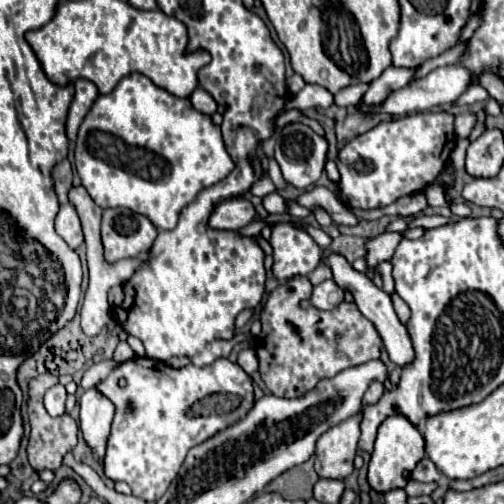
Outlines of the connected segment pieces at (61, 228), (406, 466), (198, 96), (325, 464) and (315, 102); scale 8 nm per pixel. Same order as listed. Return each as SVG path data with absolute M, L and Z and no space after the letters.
M63 204L57 220L55 220L55 230L57 234L75 250L83 244L83 230L81 230L81 220L79 214L75 212L73 204Z
M403 414L387 416L377 430L375 448L373 448L371 460L369 460L369 476L367 478L369 478L371 488L377 492L403 488L407 484L411 470L417 466L417 462L423 458L423 454L425 454L425 440L423 440L421 432L417 430L417 426L411 424Z
M197 88L197 90L191 94L191 102L193 102L193 106L195 106L199 112L203 112L203 114L215 114L215 112L217 112L217 102L215 102L215 98L213 98L207 90L203 90L203 88Z
M361 412L331 426L319 440L315 450L315 470L321 478L347 478L353 472L357 442L361 436Z
M305 84L305 88L301 92L287 98L285 112L291 108L297 108L297 110L307 110L307 108L317 108L317 106L327 108L331 104L333 104L333 94L329 90L325 90L323 86L317 86L317 84Z

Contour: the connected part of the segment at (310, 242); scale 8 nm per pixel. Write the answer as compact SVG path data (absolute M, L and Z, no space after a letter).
M287 224L273 226L271 246L275 258L273 274L279 280L311 274L319 266L323 252L307 232L295 230Z

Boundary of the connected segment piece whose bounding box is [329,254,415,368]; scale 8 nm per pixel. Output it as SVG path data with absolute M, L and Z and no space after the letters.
M331 254L331 256L329 256L329 266L331 266L331 270L333 270L333 280L335 280L341 288L353 292L355 302L357 302L361 314L367 316L367 318L375 324L377 332L379 332L381 338L383 338L383 344L385 344L385 350L387 350L391 362L397 364L397 366L401 366L401 368L407 366L407 364L411 364L413 358L415 358L415 356L413 356L413 354L415 354L415 352L413 352L413 344L411 344L411 338L409 338L409 332L407 332L405 324L399 322L399 318L397 318L395 310L393 310L391 298L389 298L383 290L379 290L363 272L355 272L355 270L347 264L347 260L345 260L343 256Z

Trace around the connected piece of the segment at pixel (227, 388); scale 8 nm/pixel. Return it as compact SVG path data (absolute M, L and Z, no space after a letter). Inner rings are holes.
M133 358L115 366L95 388L117 408L103 464L105 474L115 482L127 482L133 496L145 502L163 496L193 446L241 420L255 402L251 376L227 358L203 368L189 364L179 370L159 360ZM119 378L127 380L125 388L119 388Z

